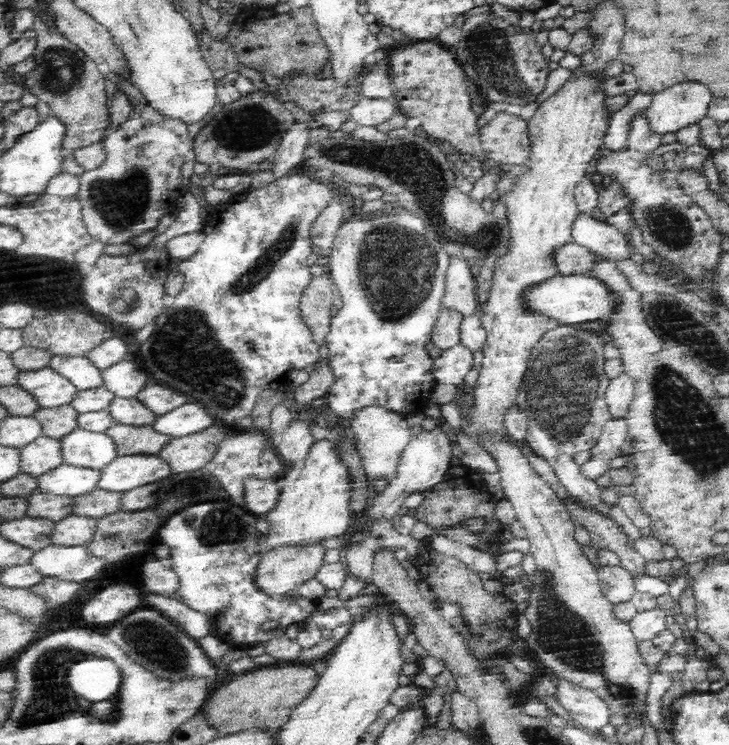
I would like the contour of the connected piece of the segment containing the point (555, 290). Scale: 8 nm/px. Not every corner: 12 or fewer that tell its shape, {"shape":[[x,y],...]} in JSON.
{"shape":[[558,275],[527,306],[558,322],[612,318],[619,293],[592,275]]}

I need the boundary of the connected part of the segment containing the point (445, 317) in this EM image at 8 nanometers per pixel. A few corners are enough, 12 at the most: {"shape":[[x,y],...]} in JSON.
{"shape":[[442,308],[431,342],[448,350],[461,341],[464,316]]}

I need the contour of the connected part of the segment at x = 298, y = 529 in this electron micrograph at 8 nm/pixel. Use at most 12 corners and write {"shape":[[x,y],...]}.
{"shape":[[330,440],[309,448],[262,515],[268,550],[350,528],[349,474]]}

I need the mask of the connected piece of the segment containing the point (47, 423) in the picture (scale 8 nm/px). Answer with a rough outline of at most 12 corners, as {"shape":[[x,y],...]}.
{"shape":[[70,403],[33,415],[44,436],[61,439],[78,428],[80,412]]}

